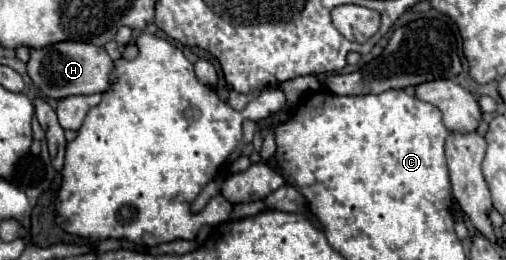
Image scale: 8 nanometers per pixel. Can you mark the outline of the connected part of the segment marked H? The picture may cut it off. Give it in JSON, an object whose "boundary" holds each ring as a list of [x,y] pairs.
{"boundary":[[[58,42],[40,50],[32,50],[26,70],[42,98],[62,100],[78,94],[106,92],[112,86],[110,76],[114,70],[114,62],[104,48],[98,48],[90,42]]]}

